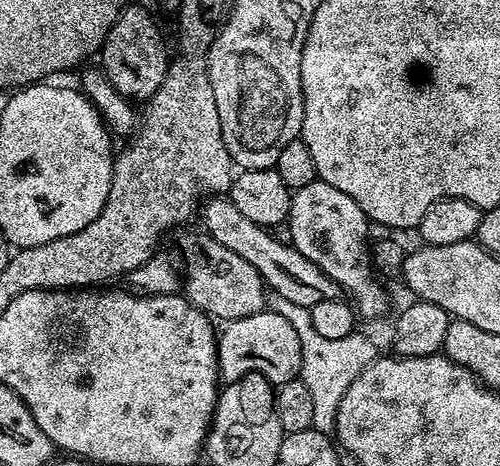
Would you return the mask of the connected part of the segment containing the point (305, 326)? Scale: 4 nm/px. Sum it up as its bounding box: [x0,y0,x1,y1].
[268,293,376,435]

